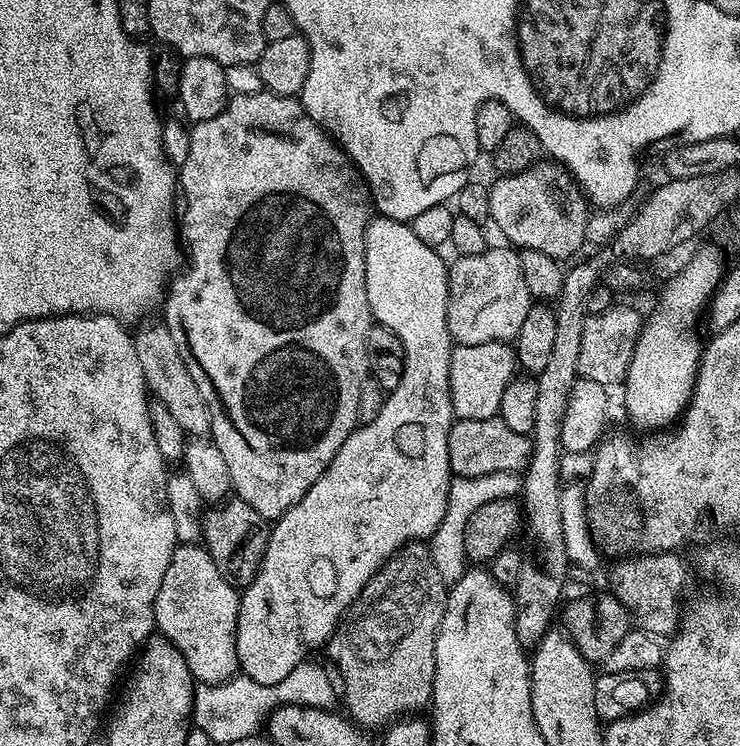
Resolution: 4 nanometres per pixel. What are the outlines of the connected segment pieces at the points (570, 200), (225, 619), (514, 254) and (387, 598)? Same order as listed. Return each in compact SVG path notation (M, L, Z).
M541 162L513 176L500 176L491 181L488 193L491 223L496 223L497 230L509 240L505 241L517 249L533 248L564 262L589 239L588 197L563 164Z
M199 543L180 544L166 566L154 606L155 631L182 654L193 681L225 684L237 675L240 663L236 649L236 623L241 593L214 566L207 548Z
M489 246L482 254L457 255L448 269L448 329L456 344L515 341L533 299L522 278L520 253L511 247Z
M409 542L372 575L370 582L366 582L356 601L336 625L330 649L336 655L336 664L340 667L341 678L344 679L342 704L344 700L348 707L347 715L361 728L383 729L409 714L419 713L416 711L431 701L434 646L444 617L444 608L448 605L449 591L449 585L445 584L442 574L438 574L438 566L434 566L431 547L424 542Z

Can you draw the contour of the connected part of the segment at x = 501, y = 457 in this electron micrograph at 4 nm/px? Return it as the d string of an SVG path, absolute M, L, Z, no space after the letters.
M499 418L490 420L461 420L453 423L448 435L450 466L453 477L481 476L482 474L523 473L532 457L532 442L525 433L510 430Z

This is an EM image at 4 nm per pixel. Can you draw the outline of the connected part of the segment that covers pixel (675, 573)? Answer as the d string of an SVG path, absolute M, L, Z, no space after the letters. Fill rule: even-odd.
M658 552L655 554L641 554L629 556L615 561L612 573L608 576L607 587L613 596L616 596L625 604L631 612L635 623L645 632L651 632L653 636L668 638L679 629L682 619L682 603L680 599L684 596L684 587L688 584L688 568L684 560L676 552Z

